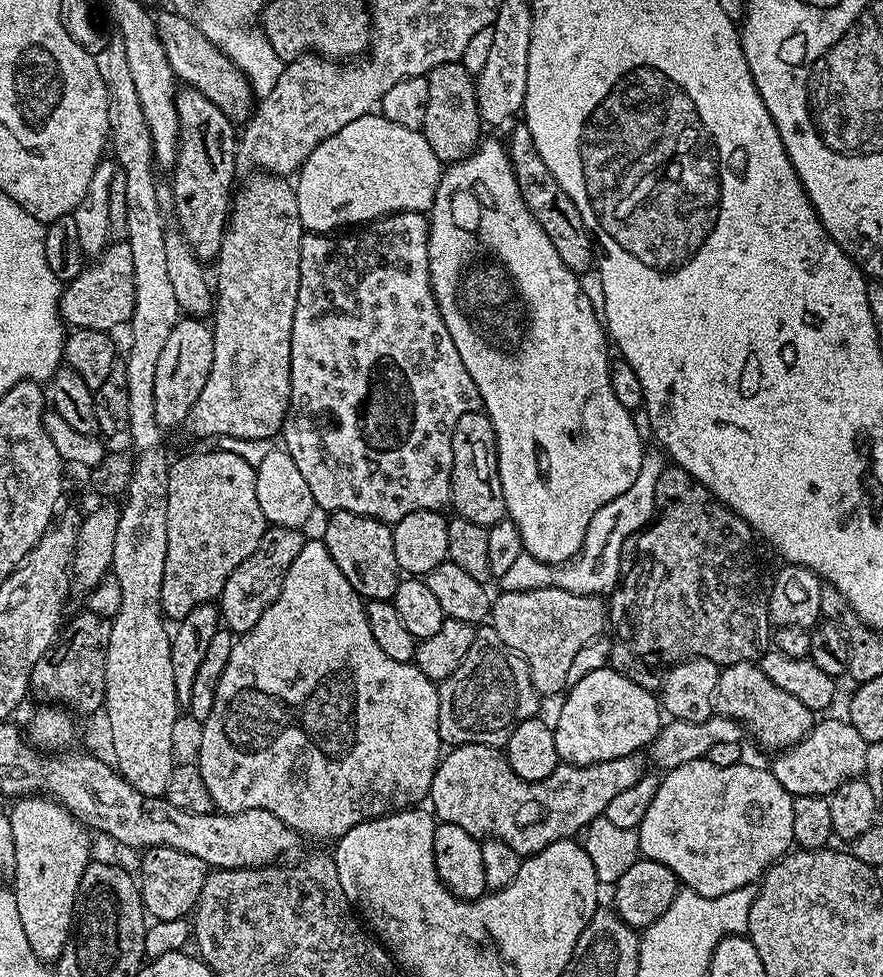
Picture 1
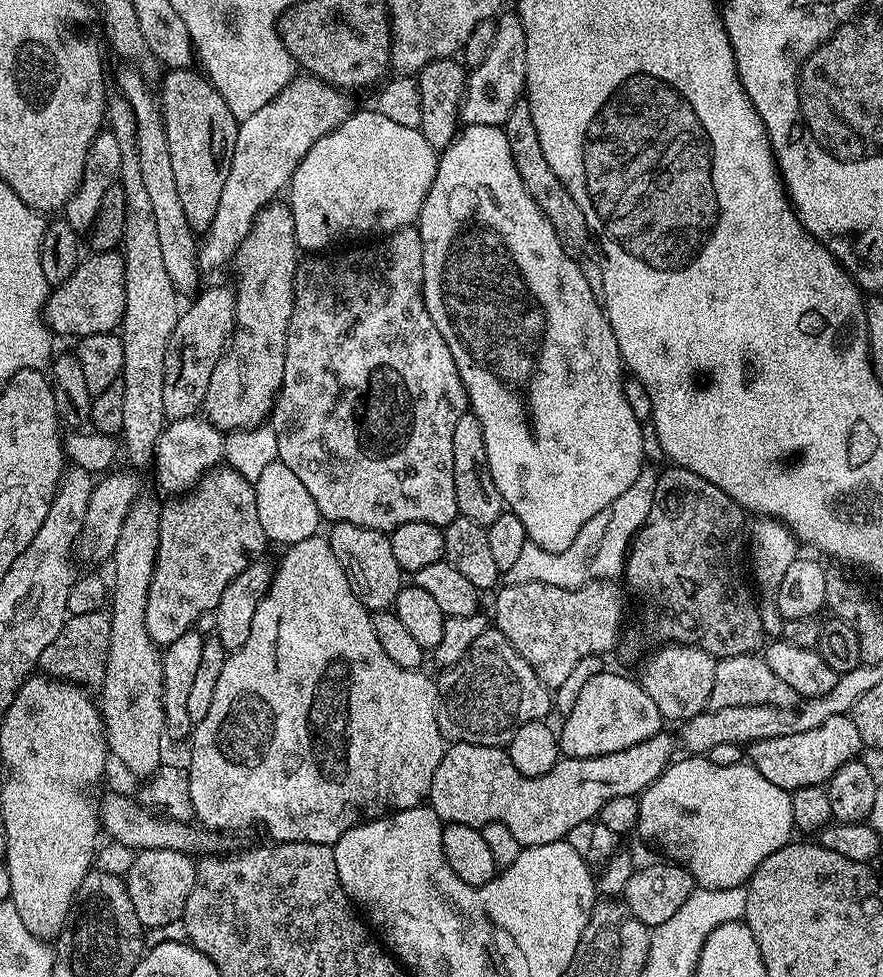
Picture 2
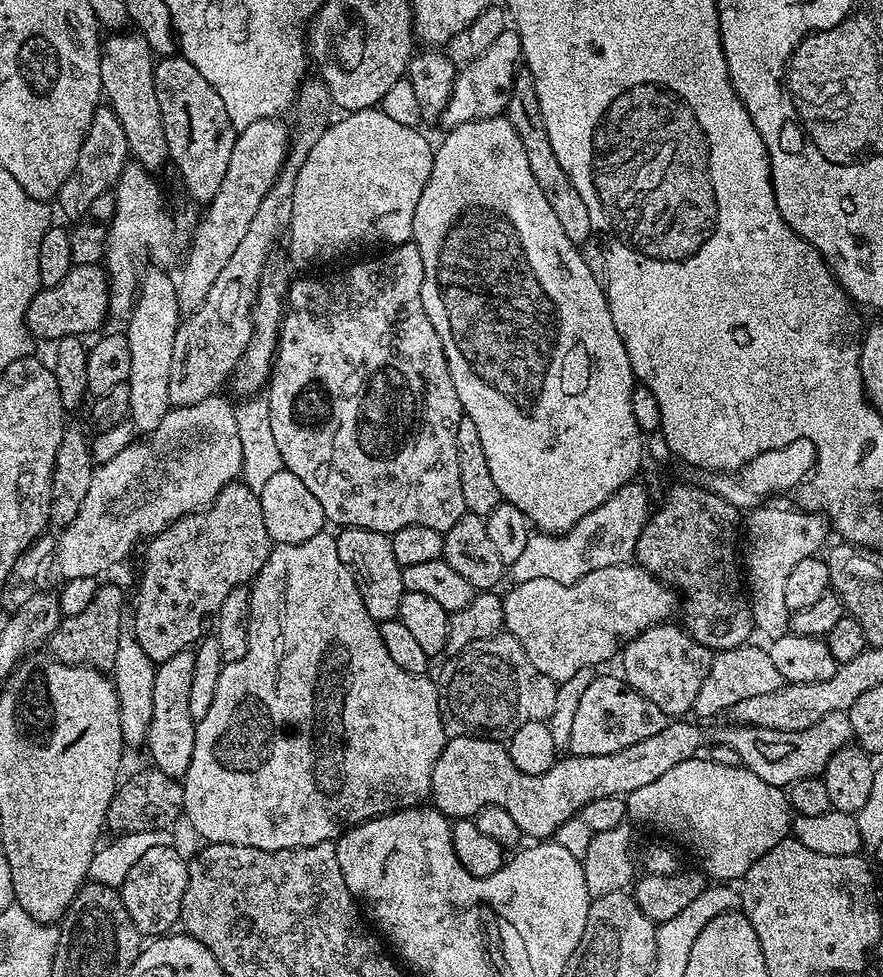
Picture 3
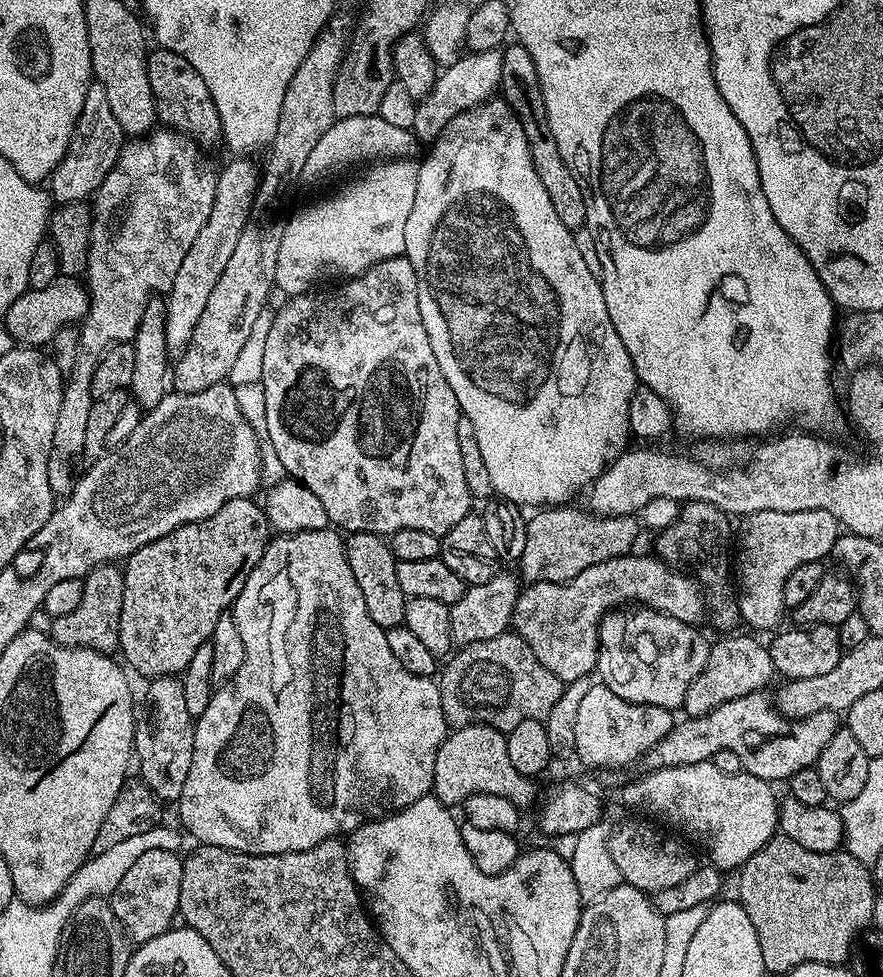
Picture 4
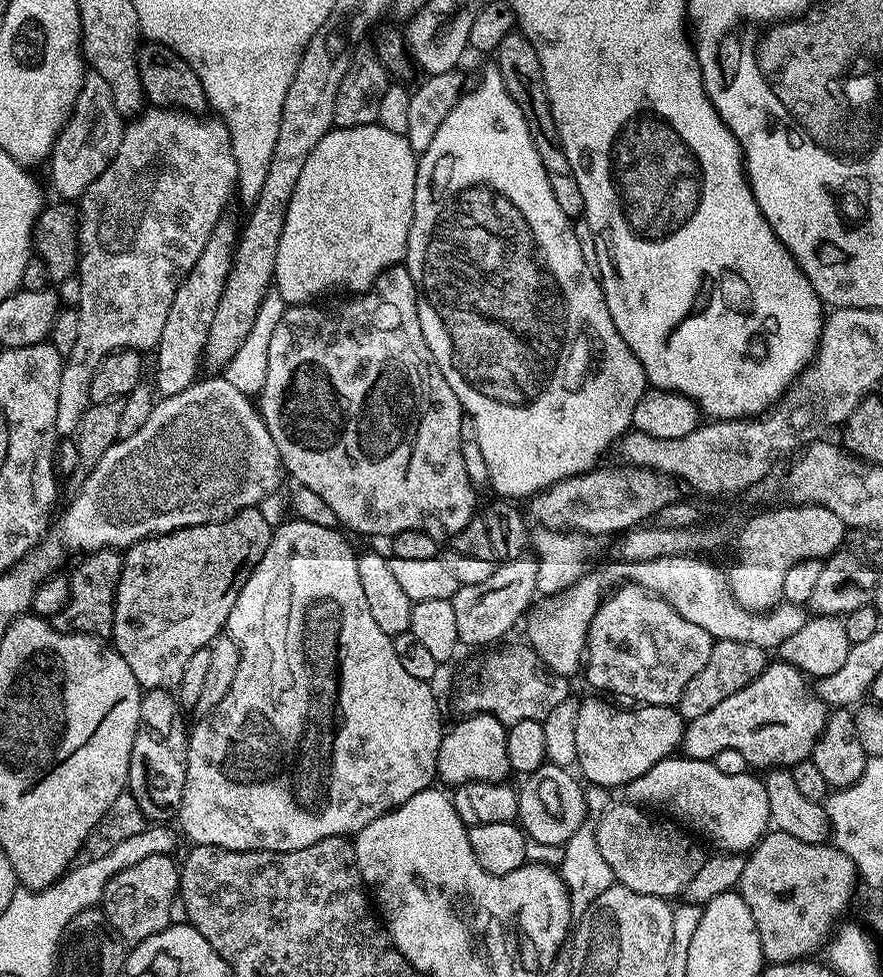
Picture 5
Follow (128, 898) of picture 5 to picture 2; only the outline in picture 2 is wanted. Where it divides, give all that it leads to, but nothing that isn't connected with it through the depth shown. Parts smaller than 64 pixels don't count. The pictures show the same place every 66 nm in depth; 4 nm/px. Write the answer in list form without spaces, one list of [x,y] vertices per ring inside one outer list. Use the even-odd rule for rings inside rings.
[[[165,848],[159,849],[155,855],[148,850],[136,852],[126,883],[130,902],[134,902],[134,914],[138,914],[138,922],[145,930],[168,928],[183,917],[186,898],[190,898],[190,890],[194,890],[196,866],[197,861],[187,852]]]

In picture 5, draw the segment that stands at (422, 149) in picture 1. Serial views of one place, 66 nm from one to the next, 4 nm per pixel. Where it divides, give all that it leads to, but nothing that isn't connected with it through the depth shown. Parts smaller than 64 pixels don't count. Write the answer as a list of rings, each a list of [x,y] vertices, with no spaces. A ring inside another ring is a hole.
[[[379,122],[375,124],[367,124],[366,126],[354,126],[353,128],[333,127],[332,131],[327,132],[322,138],[322,142],[318,142],[318,146],[314,146],[314,150],[310,150],[310,158],[306,158],[306,166],[302,166],[302,174],[298,174],[298,186],[294,186],[294,194],[290,198],[290,210],[286,210],[286,222],[282,226],[282,238],[278,242],[278,254],[276,255],[276,275],[274,277],[274,288],[280,297],[284,299],[285,305],[293,304],[311,304],[314,298],[320,298],[323,292],[344,292],[340,294],[359,294],[367,292],[372,287],[372,283],[380,277],[388,268],[392,268],[396,264],[401,263],[408,254],[408,235],[410,234],[410,226],[412,225],[412,215],[414,214],[414,186],[416,185],[416,165],[418,163],[418,154],[410,146],[408,137],[405,134],[394,134],[394,130],[386,130]]]

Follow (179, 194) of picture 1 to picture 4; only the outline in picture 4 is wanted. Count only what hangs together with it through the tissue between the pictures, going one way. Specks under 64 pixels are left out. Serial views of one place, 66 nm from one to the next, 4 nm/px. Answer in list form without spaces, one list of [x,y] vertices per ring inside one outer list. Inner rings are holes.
[[[159,46],[153,47],[148,53],[146,74],[150,78],[150,90],[154,94],[156,115],[161,125],[187,136],[204,150],[211,144],[221,143],[223,132],[218,106],[214,106],[214,98],[210,98],[210,90],[206,82],[202,82],[198,70],[194,70],[194,66],[190,66],[182,54],[174,54],[174,50]]]

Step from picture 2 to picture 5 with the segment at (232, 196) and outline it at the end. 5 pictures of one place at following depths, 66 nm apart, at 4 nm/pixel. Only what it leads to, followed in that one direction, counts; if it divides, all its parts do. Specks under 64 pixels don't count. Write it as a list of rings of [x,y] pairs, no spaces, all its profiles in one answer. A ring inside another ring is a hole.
[[[221,218],[218,226],[214,226],[210,238],[206,241],[206,246],[202,246],[202,254],[198,254],[198,262],[194,262],[194,266],[178,286],[178,290],[174,294],[174,302],[170,302],[170,314],[166,314],[166,326],[162,326],[162,338],[156,343],[154,349],[154,355],[156,355],[156,384],[154,383],[154,388],[161,397],[182,394],[182,390],[195,384],[201,375],[200,368],[202,369],[210,322],[214,320],[214,310],[218,310],[222,290],[228,281],[228,275],[232,269],[234,247],[238,239],[238,224],[228,219]]]

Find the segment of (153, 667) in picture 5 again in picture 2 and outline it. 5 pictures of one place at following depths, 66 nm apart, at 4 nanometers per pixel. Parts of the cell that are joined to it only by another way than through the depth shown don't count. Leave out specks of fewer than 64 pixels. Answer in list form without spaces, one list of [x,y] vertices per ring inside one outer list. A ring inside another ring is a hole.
[[[217,466],[204,473],[195,488],[183,493],[173,504],[164,504],[160,514],[160,537],[154,578],[146,598],[146,630],[158,646],[182,638],[197,627],[196,620],[212,614],[222,598],[222,590],[246,570],[253,560],[263,557],[266,537],[258,520],[253,483],[229,466]]]

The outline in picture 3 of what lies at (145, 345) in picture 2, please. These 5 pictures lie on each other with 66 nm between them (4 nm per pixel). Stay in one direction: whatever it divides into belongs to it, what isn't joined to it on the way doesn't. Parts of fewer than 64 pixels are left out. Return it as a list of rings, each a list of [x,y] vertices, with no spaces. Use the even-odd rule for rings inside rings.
[[[152,268],[143,273],[140,278],[140,286],[136,293],[136,301],[132,307],[132,313],[126,317],[126,335],[130,342],[130,374],[128,385],[130,386],[130,406],[128,407],[128,419],[136,427],[137,433],[147,434],[162,422],[170,407],[170,361],[174,359],[174,334],[178,330],[182,319],[182,313],[178,306],[178,294],[176,293],[175,279],[158,269]]]

